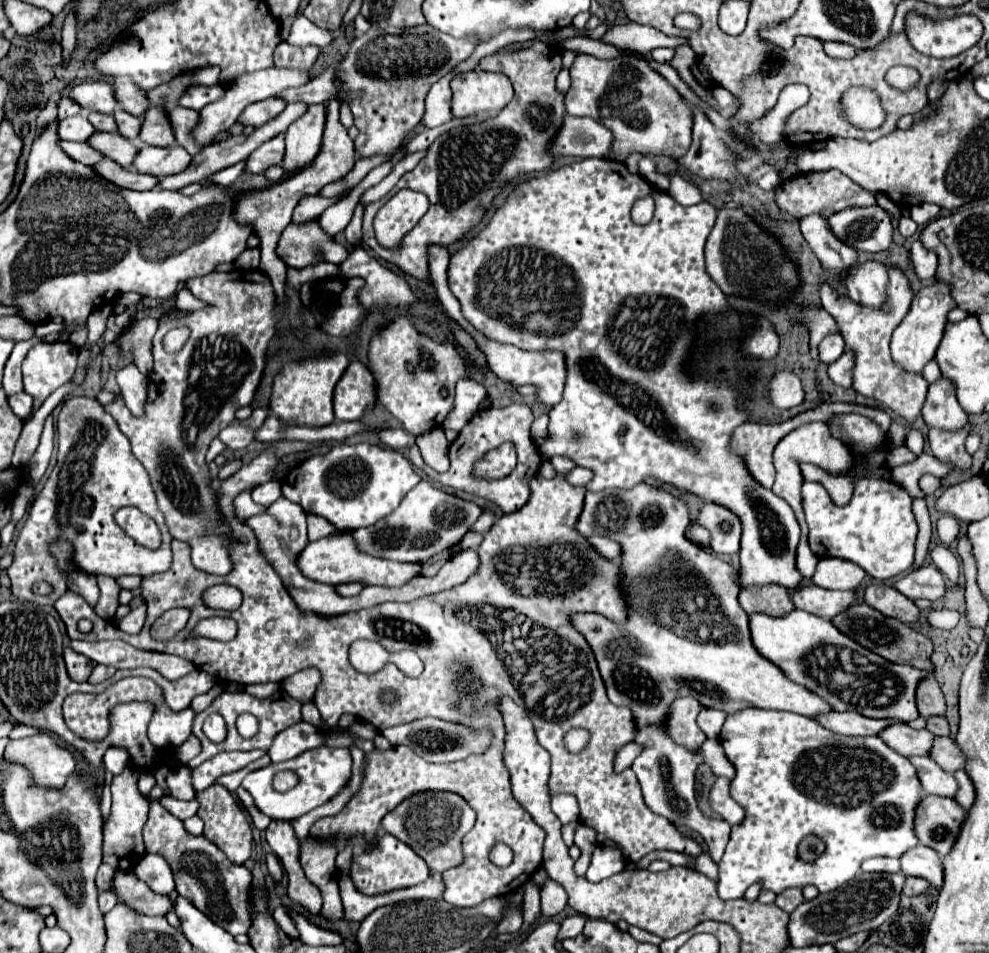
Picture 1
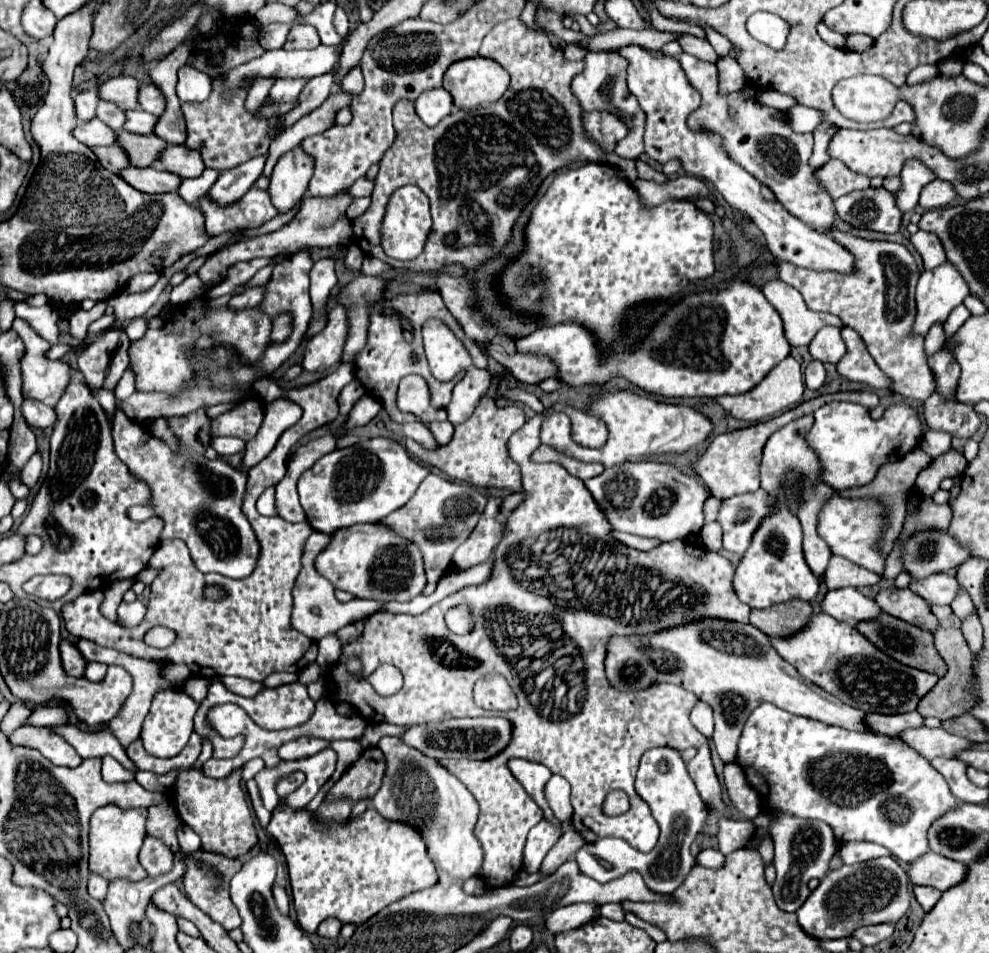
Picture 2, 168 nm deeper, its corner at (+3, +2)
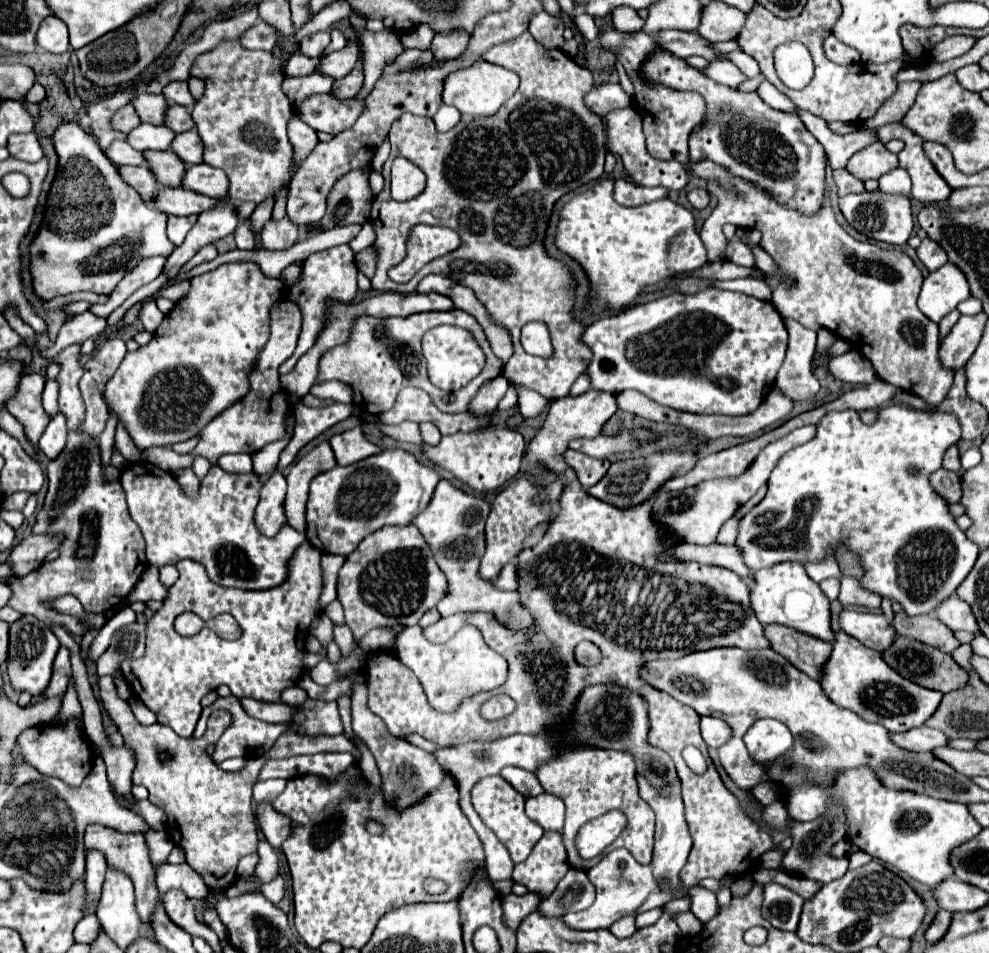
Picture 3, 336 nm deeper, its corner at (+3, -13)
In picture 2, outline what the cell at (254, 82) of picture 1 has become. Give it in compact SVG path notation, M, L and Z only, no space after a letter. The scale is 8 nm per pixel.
M319 45L315 49L309 49L309 51L285 51L285 49L273 49L273 51L267 51L265 55L245 63L245 65L239 65L235 69L231 69L227 73L227 87L229 89L237 89L243 85L243 81L247 77L317 77L317 75L323 75L331 69L337 67L339 63L339 53L341 53L341 45L333 45L333 47L327 47L327 45Z

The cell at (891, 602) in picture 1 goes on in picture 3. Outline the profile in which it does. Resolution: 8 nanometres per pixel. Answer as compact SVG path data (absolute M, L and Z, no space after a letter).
M897 612L891 620L891 626L897 630L897 634L919 640L943 652L953 652L959 646L959 642L953 638L953 632L945 624L941 624L933 614L909 616L905 612Z

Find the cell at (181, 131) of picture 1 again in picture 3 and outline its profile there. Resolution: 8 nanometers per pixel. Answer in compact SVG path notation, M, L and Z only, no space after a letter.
M239 40L221 42L213 52L199 56L191 68L191 76L205 80L205 94L191 110L195 130L203 142L203 162L221 168L229 178L231 200L263 202L269 194L277 194L281 184L287 182L297 168L291 166L291 144L287 140L287 120L293 114L291 102L281 92L281 60L273 58L271 52L249 52L241 48Z

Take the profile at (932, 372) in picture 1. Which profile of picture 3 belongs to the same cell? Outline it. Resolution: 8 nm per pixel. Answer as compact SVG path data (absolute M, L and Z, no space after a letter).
M955 310L955 312L951 312L951 314L947 314L941 322L939 322L939 338L945 338L949 332L951 332L951 328L953 328L953 324L959 320L959 312Z

